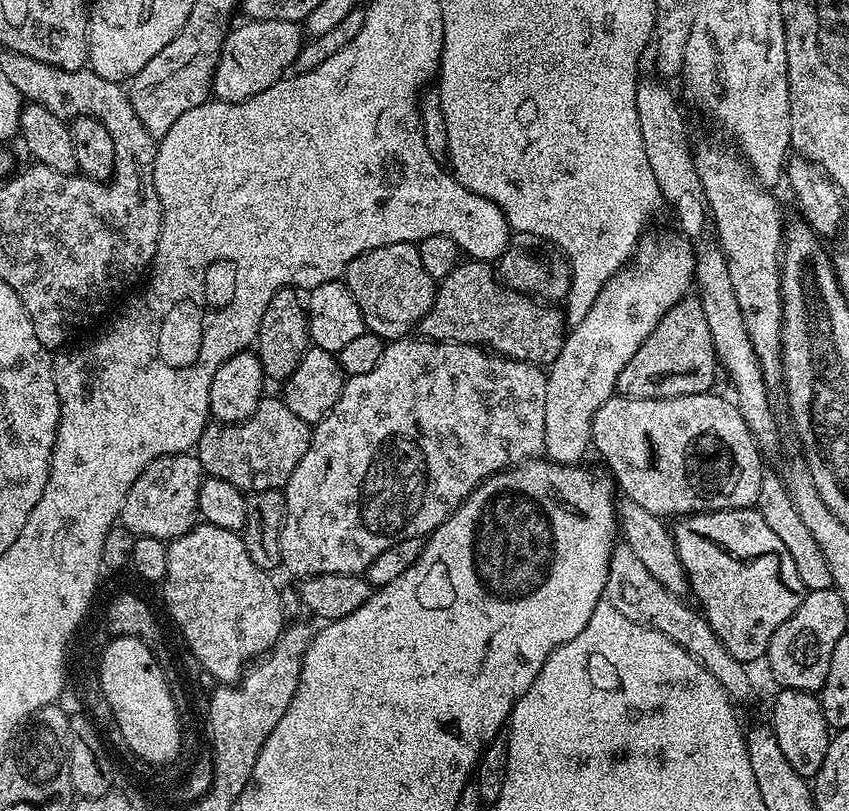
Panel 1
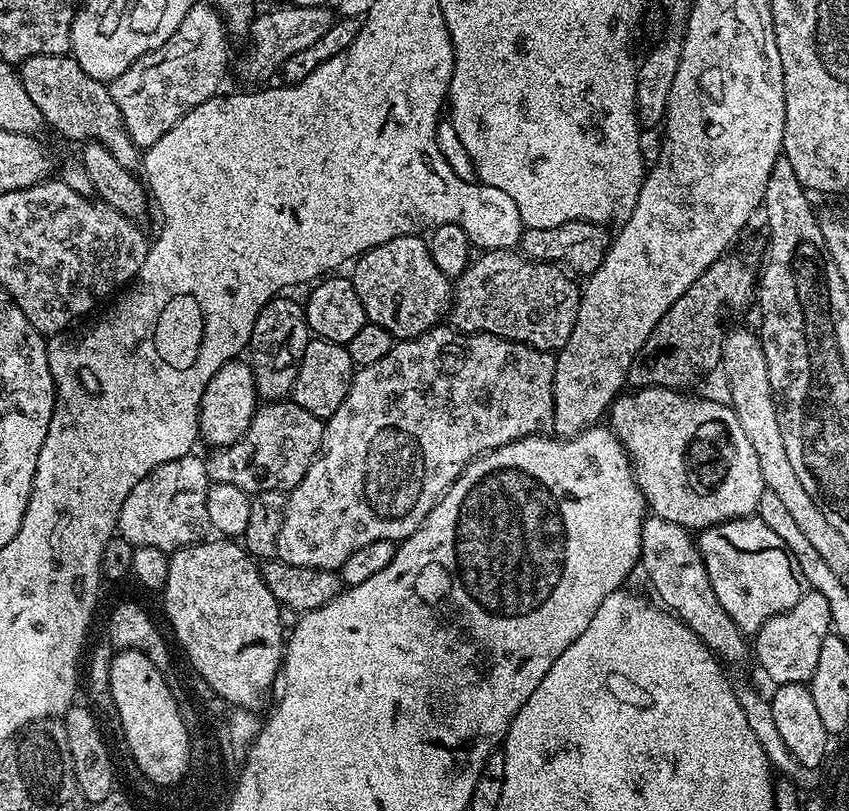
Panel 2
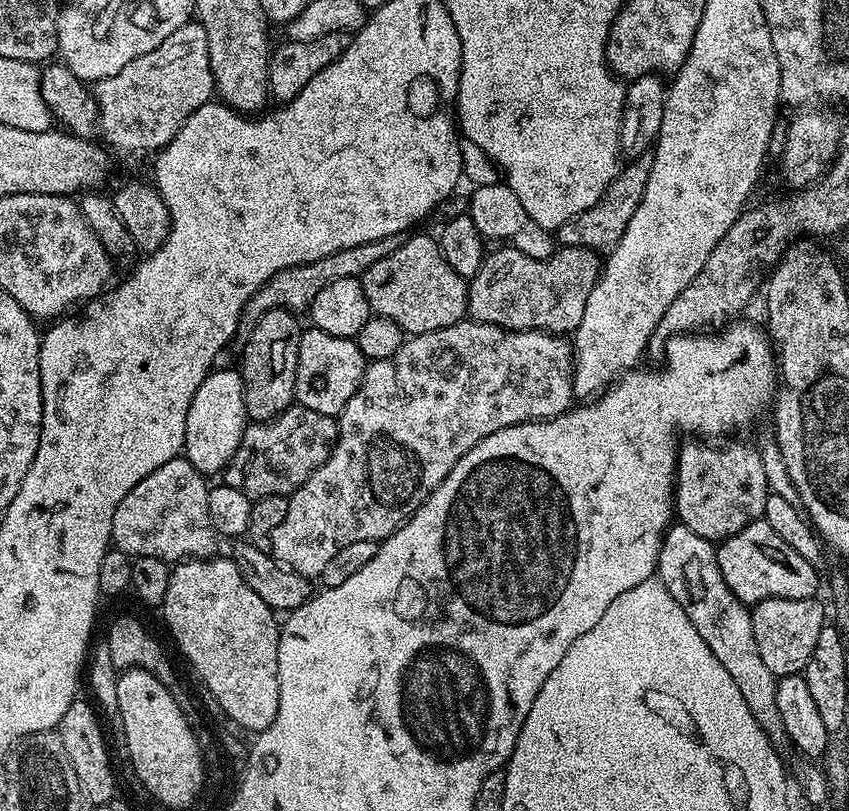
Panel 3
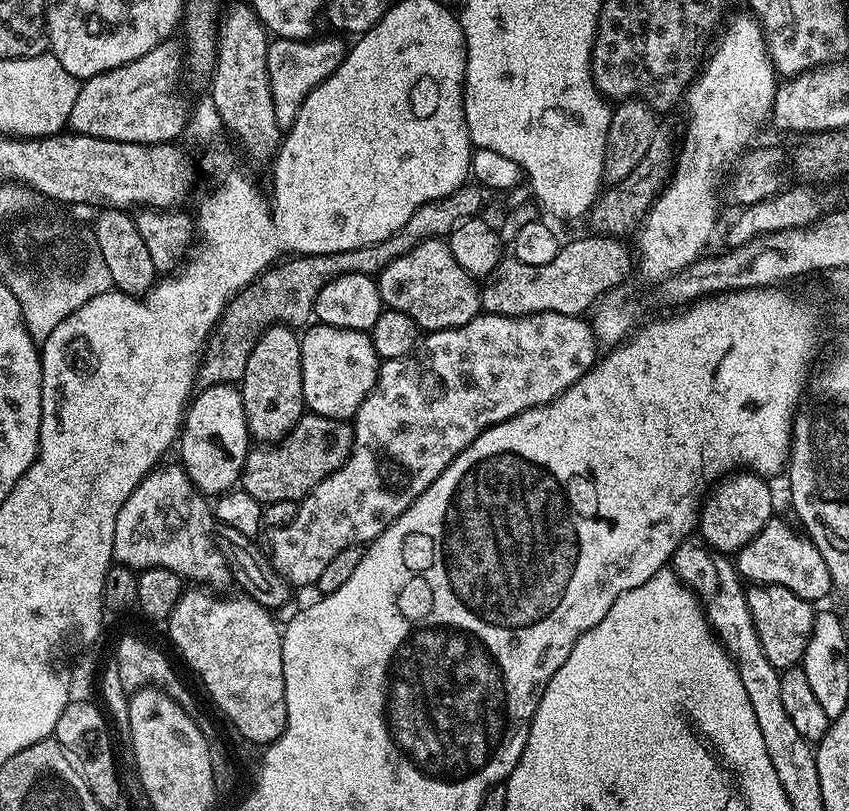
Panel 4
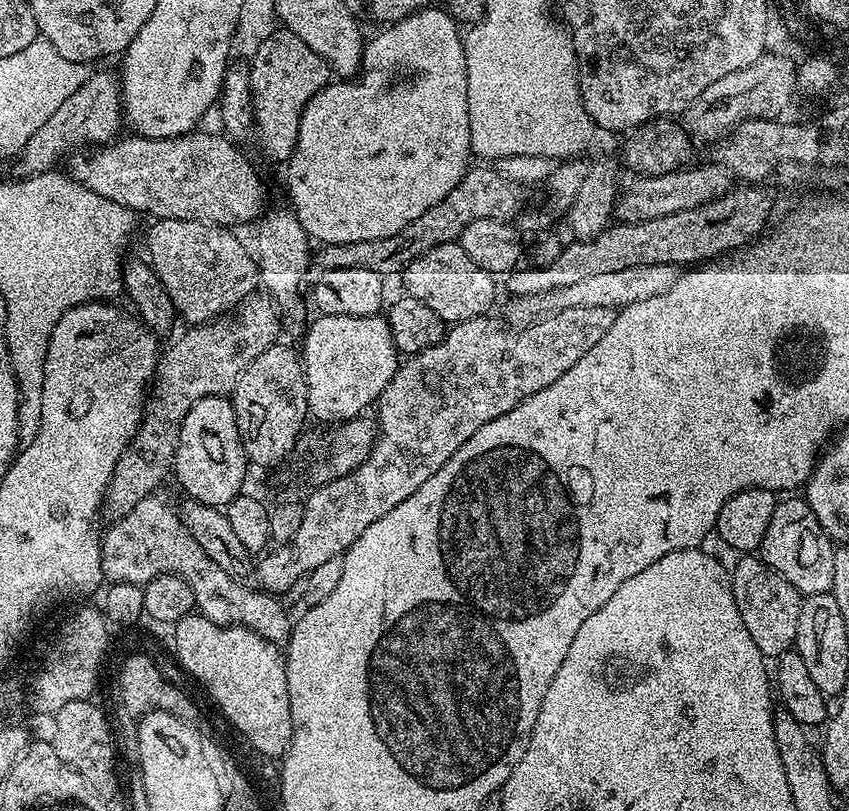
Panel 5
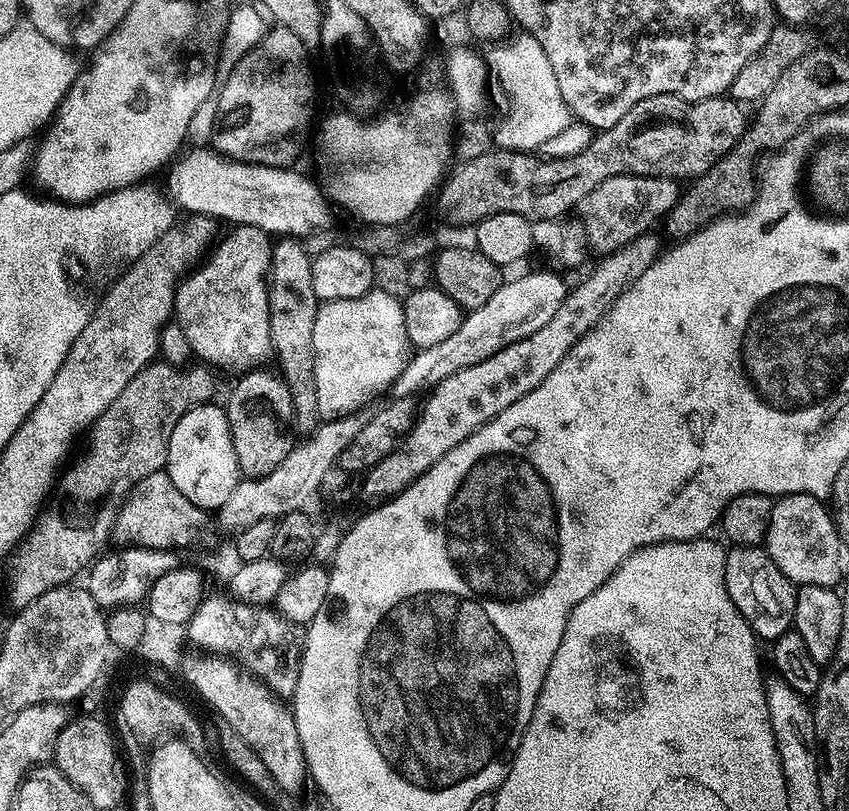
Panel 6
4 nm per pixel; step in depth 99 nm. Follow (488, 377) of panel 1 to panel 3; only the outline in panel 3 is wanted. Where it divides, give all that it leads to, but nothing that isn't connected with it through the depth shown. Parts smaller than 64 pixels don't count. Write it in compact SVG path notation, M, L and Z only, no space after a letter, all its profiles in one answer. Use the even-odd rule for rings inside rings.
M465 318L454 326L417 336L409 335L398 354L373 360L365 367L358 390L340 411L340 436L332 456L298 491L288 497L286 522L270 537L271 555L285 568L318 578L342 546L350 542L383 542L401 528L450 474L450 470L482 438L512 424L547 420L569 411L572 395L572 350L563 335L550 332L511 332Z

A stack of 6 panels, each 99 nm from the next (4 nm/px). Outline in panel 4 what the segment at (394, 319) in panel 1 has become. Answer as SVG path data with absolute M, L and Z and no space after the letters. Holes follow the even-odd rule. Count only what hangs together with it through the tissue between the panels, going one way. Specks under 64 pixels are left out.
M444 238L424 240L402 254L402 258L394 258L394 262L378 274L378 283L385 305L414 318L417 328L425 333L466 326L466 322L482 312L477 277L458 266Z

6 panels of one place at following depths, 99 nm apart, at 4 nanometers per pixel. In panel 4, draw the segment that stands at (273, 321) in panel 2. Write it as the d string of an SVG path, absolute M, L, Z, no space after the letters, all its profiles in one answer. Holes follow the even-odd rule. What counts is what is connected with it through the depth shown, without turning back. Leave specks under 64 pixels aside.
M268 328L258 338L239 382L240 397L248 423L248 434L256 442L279 442L305 415L302 394L302 354L300 336L291 328Z

